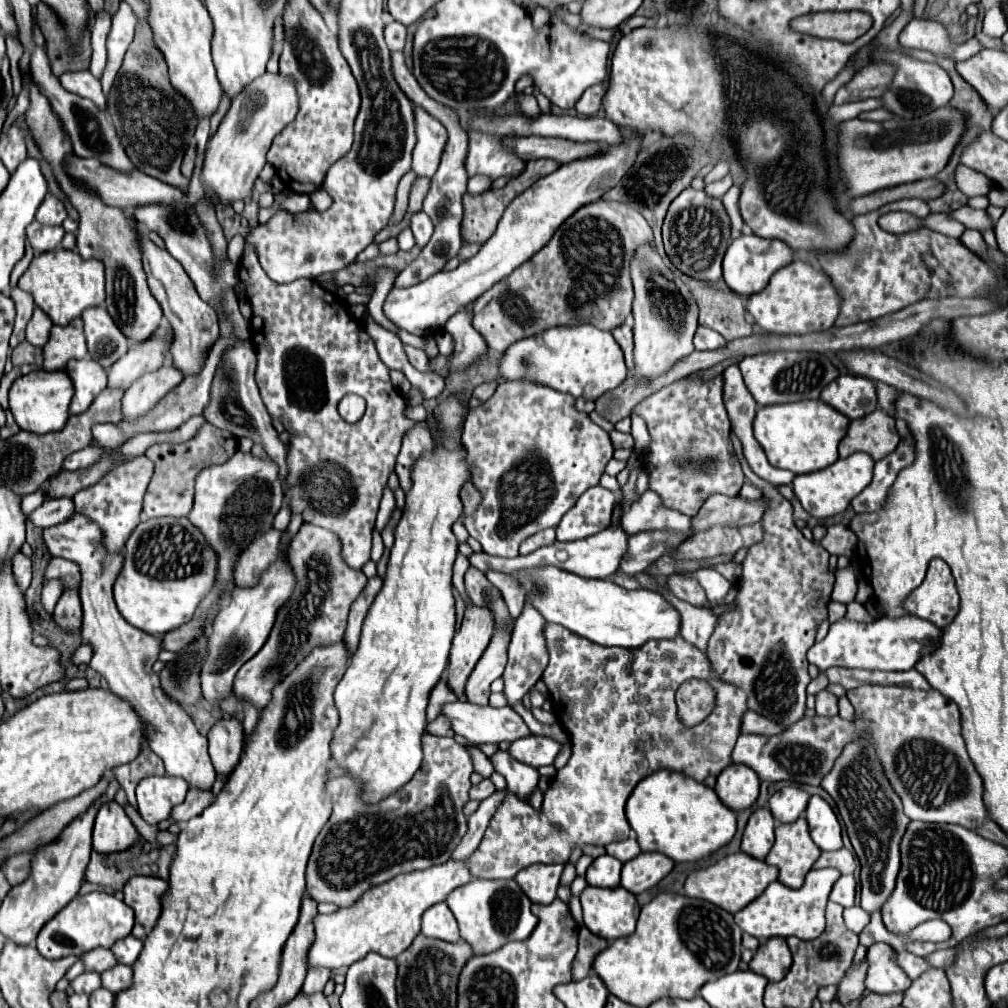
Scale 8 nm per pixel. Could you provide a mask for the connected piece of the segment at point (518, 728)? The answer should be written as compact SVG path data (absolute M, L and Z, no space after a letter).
M447 702L443 704L441 714L451 722L451 728L455 734L467 738L469 742L475 744L485 744L485 742L493 742L493 744L501 744L501 742L513 742L517 738L525 738L529 736L529 728L525 726L523 718L509 706L503 708L491 708L491 706L475 706L469 702Z

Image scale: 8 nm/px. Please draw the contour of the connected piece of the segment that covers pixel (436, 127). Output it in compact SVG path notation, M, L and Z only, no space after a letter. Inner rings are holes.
M415 106L415 118L417 146L413 150L413 172L417 178L433 178L447 144L447 128L419 106Z

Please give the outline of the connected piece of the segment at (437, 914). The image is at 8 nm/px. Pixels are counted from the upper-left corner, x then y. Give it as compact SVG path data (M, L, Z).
M445 902L431 906L423 914L421 934L427 938L439 938L439 940L447 940L447 942L459 942L461 940L457 920Z

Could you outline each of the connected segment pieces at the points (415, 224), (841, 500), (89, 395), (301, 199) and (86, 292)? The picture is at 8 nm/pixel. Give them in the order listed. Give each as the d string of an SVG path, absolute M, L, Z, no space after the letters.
M415 212L413 218L411 218L411 230L413 230L413 236L415 236L417 246L423 248L429 242L431 234L433 234L431 218L425 212Z
M855 452L849 458L837 460L833 466L827 466L823 470L817 472L809 472L809 474L801 474L795 476L793 480L793 492L797 496L797 500L801 502L801 506L815 518L827 518L827 516L835 516L839 512L843 512L851 500L869 486L871 478L873 478L873 464L875 460L865 454L865 452Z
M91 358L71 360L67 362L65 370L71 376L73 386L75 386L75 396L71 400L69 412L81 414L91 406L97 394L101 394L107 388L107 372L99 362Z
M291 194L283 200L283 210L289 210L289 212L303 212L311 206L311 200L307 194Z
M55 248L47 254L35 254L25 274L19 278L19 288L29 292L35 304L53 320L65 326L69 320L81 316L85 308L105 302L105 270L99 260L83 260L77 252Z

